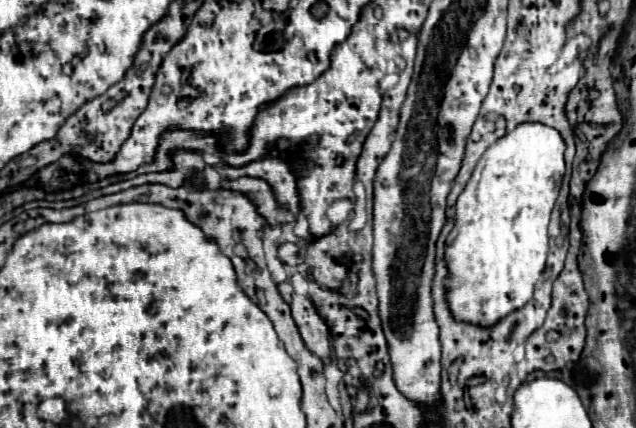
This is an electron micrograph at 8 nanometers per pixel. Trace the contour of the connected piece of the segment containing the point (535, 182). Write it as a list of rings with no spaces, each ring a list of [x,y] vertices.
[[[529,122],[519,124],[513,132],[491,144],[477,162],[473,176],[457,198],[455,226],[445,244],[445,262],[449,268],[449,278],[445,280],[447,302],[457,320],[491,326],[531,300],[535,282],[545,270],[549,252],[547,224],[565,174],[565,148],[565,140],[561,140],[555,128]]]

